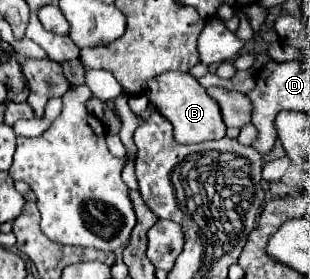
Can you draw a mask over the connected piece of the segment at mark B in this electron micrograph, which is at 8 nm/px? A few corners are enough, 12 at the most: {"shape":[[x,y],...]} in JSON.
{"shape":[[189,72],[151,80],[179,144],[225,136],[219,106]]}

